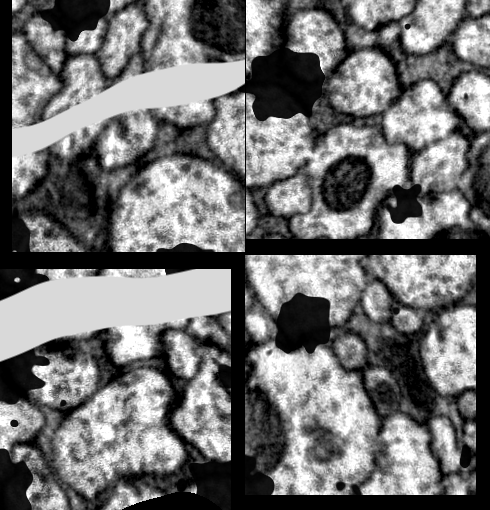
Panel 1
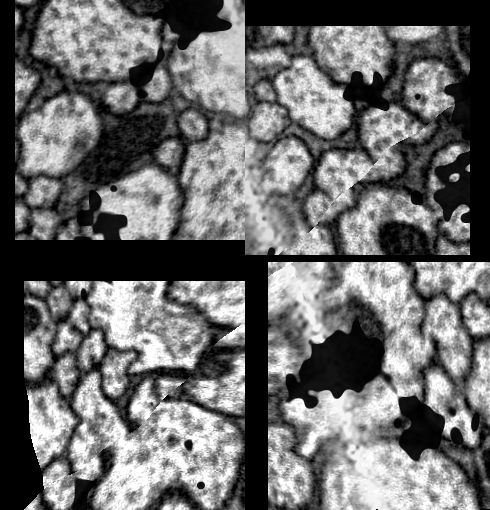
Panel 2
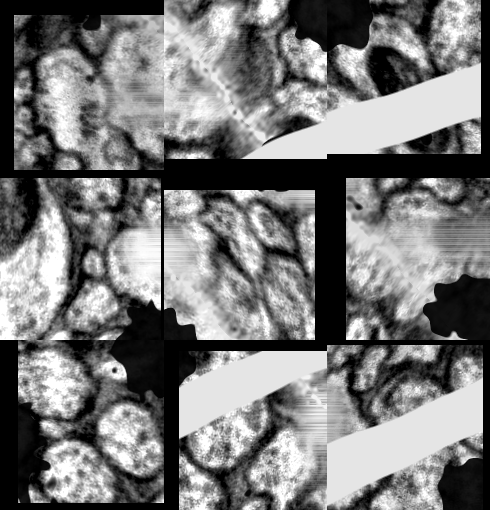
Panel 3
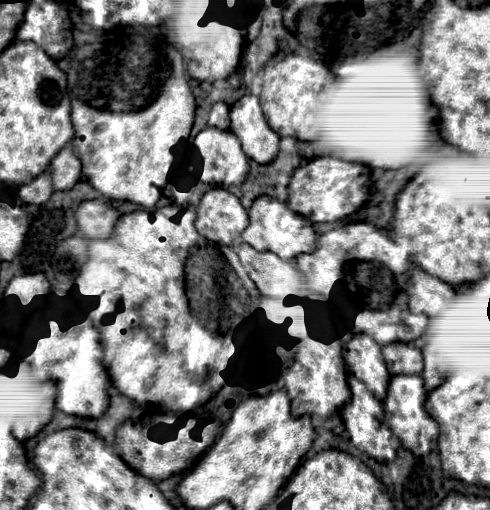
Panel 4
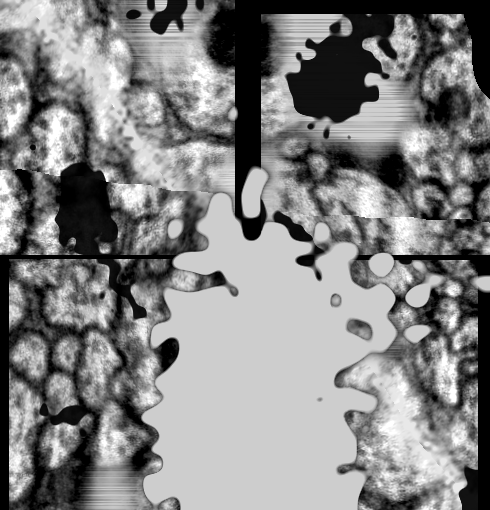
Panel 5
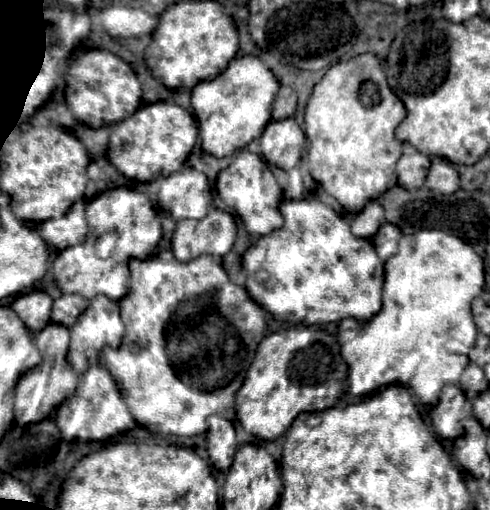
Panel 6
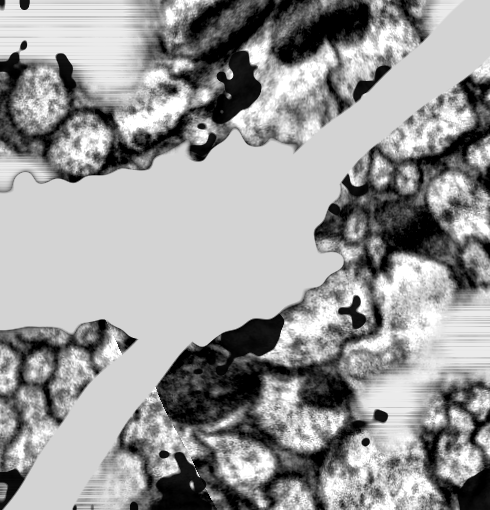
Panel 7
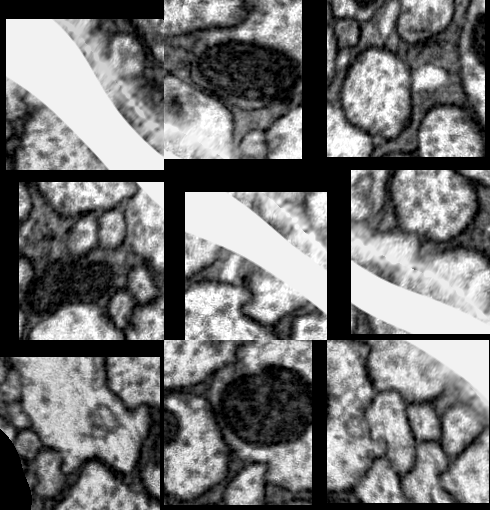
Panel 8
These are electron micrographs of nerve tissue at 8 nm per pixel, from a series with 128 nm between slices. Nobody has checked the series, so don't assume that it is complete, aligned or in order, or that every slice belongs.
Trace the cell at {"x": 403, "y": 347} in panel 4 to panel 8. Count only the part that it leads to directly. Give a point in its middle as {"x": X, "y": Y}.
{"x": 422, "y": 421}

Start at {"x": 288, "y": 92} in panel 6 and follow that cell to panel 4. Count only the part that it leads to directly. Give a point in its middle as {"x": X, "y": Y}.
{"x": 218, "y": 116}

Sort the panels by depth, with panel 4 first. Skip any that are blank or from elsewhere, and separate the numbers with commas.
4, 1, 3, 2, 7, 5, 8, 6

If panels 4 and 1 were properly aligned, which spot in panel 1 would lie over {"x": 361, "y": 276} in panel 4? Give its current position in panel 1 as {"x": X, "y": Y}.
{"x": 348, "y": 176}

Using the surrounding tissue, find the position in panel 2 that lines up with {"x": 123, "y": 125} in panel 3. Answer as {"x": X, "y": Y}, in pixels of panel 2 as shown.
{"x": 182, "y": 302}

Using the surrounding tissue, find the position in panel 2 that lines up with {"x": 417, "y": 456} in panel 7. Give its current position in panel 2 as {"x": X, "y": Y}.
{"x": 135, "y": 418}

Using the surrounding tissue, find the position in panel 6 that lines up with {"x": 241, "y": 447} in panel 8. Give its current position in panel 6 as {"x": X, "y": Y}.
{"x": 229, "y": 392}

